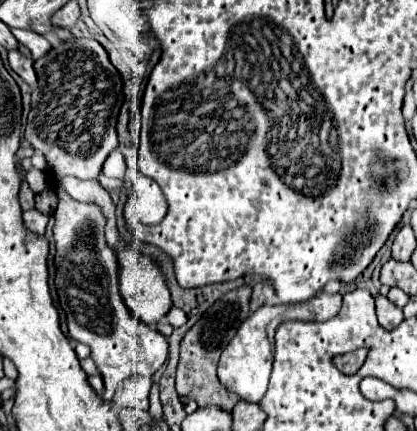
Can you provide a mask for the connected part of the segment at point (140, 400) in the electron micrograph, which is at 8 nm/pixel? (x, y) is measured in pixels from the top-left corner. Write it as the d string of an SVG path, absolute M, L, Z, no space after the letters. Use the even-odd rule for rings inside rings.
M140 375L126 379L122 383L122 395L120 395L122 405L130 409L148 410L150 383L153 383L152 379L142 379Z

